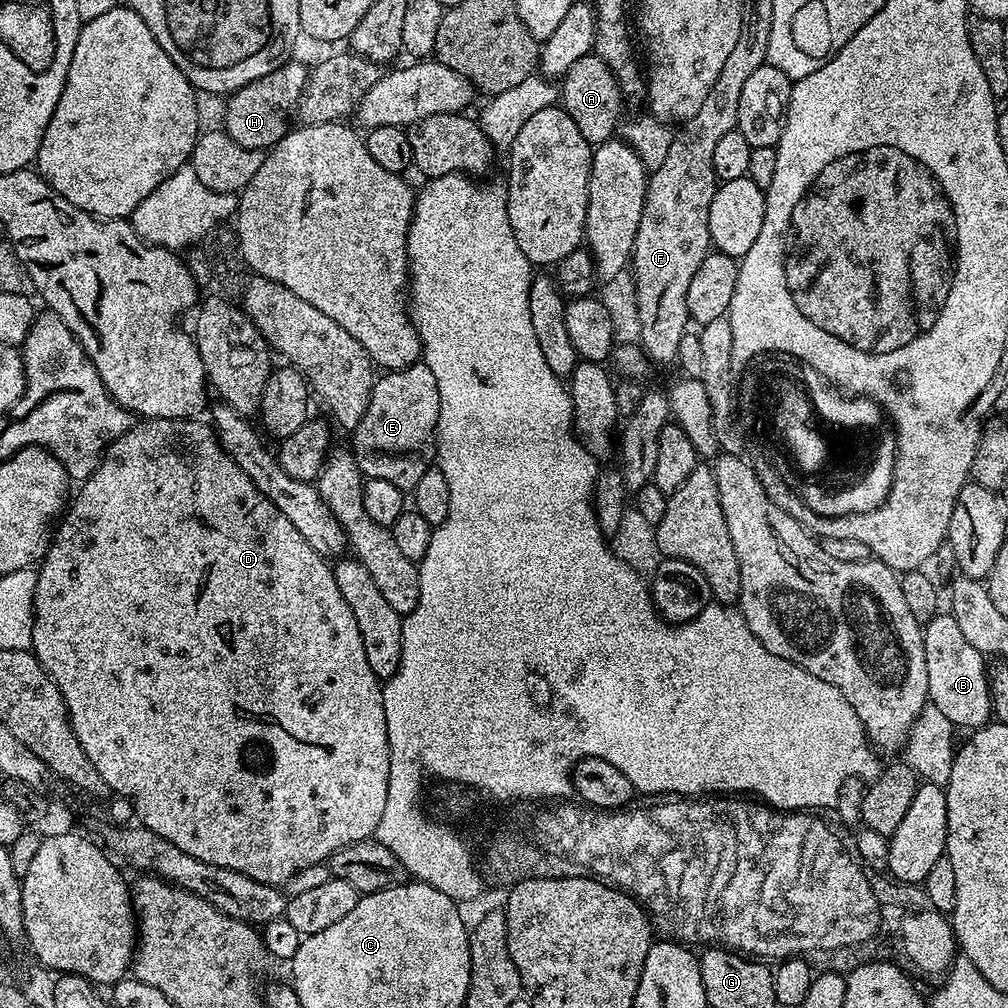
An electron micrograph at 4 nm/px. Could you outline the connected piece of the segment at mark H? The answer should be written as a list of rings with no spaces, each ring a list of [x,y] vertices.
[[[291,60],[281,63],[280,67],[270,74],[242,86],[227,97],[228,105],[224,108],[222,128],[230,138],[234,138],[234,142],[238,142],[238,146],[267,150],[274,147],[290,131],[288,119],[293,119],[296,105],[304,95],[310,71],[309,65]]]

